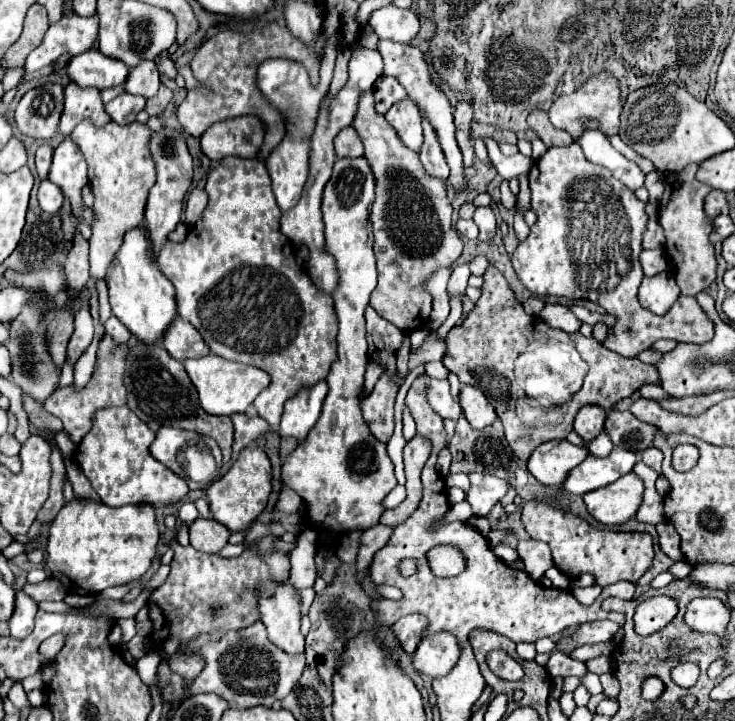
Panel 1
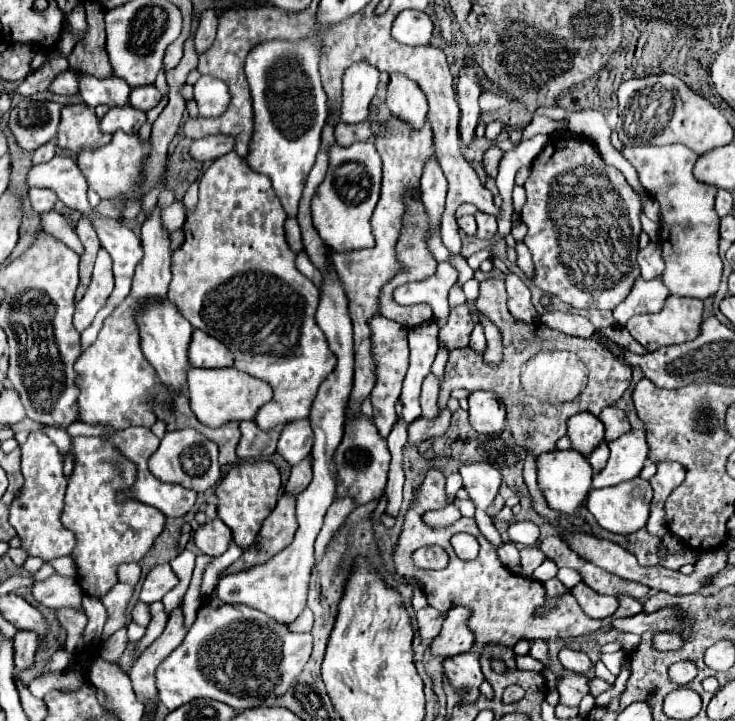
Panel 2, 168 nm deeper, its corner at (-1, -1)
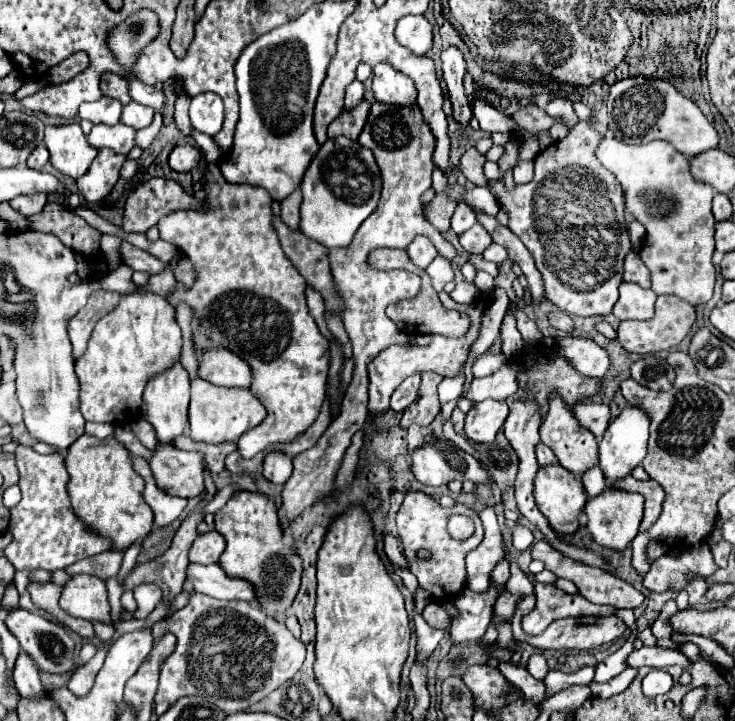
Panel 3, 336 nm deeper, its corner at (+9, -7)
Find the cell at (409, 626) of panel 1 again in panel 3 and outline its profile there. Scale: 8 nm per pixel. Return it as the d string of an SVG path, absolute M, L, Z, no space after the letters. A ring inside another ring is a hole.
M430 602L430 604L424 608L422 616L424 616L424 620L426 620L432 628L446 630L446 628L450 626L450 616L446 614L446 610L444 610L444 608L440 608L440 606L438 606L438 604L434 604L434 602Z

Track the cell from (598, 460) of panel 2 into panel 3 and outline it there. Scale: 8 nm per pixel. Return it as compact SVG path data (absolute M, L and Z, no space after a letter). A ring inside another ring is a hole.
M592 466L592 468L588 468L588 470L582 474L582 484L584 484L584 488L586 488L586 492L588 492L590 498L598 496L600 490L606 488L606 484L604 484L604 474L600 472L598 466Z

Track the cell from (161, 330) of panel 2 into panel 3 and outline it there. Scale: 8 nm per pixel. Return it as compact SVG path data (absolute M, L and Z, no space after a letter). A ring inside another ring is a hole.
M182 364L170 366L166 372L152 376L144 388L144 402L142 402L142 416L154 426L160 442L172 442L176 436L186 432L188 424L188 394L190 394L190 378Z

